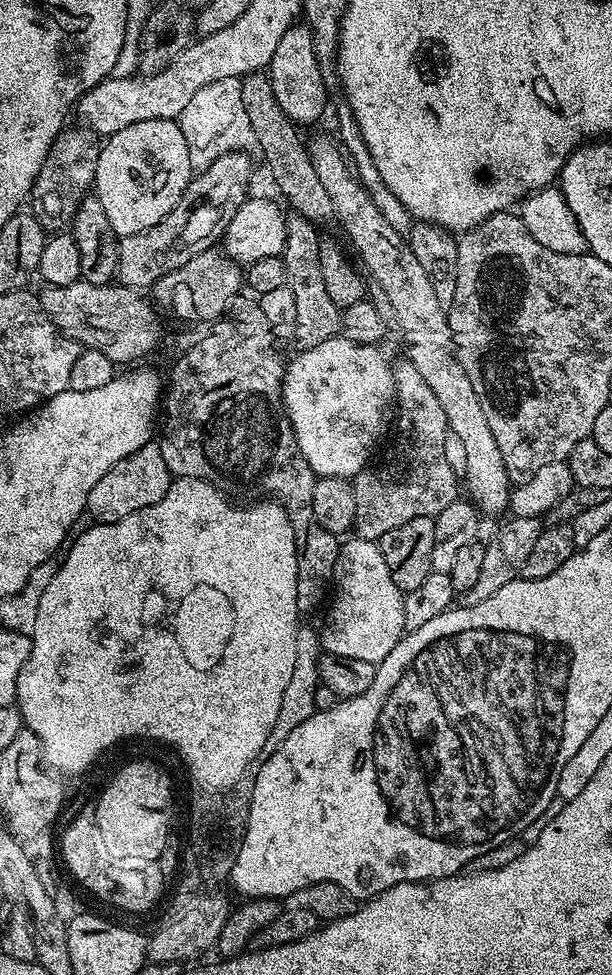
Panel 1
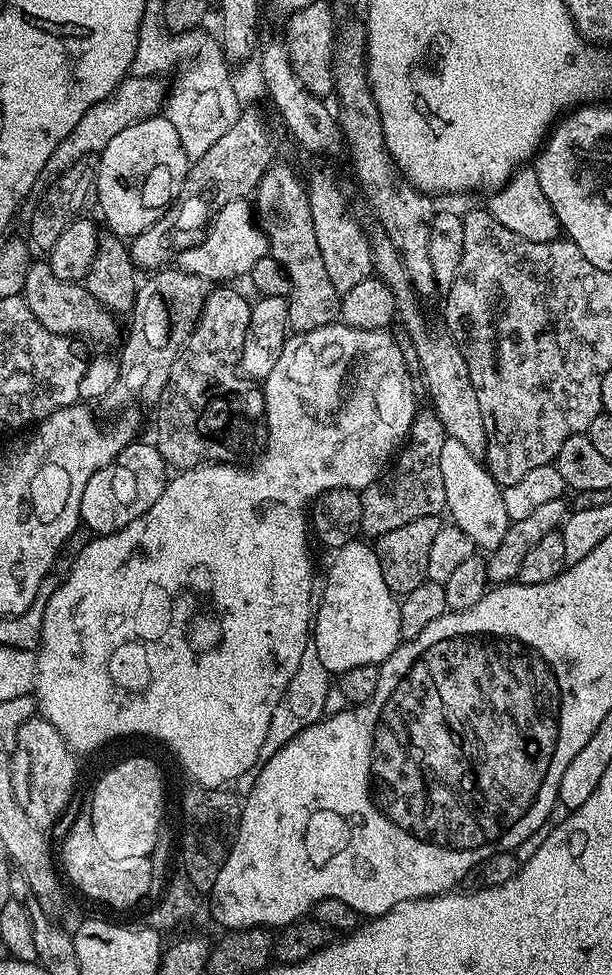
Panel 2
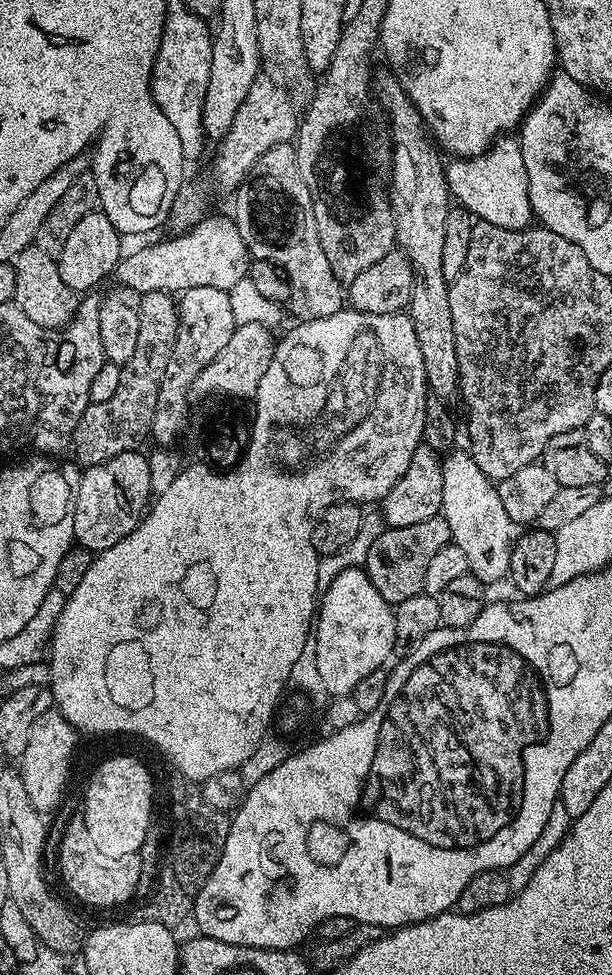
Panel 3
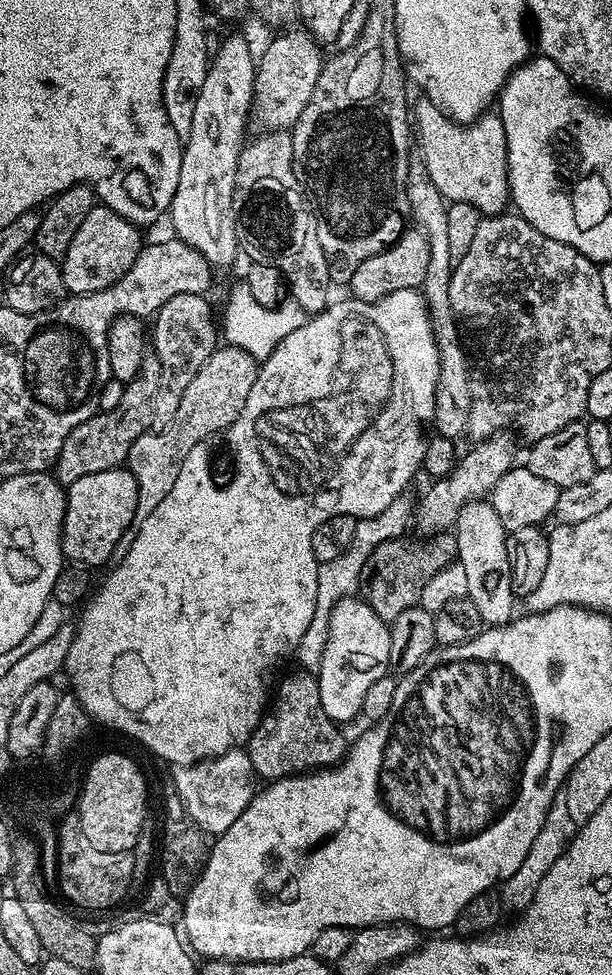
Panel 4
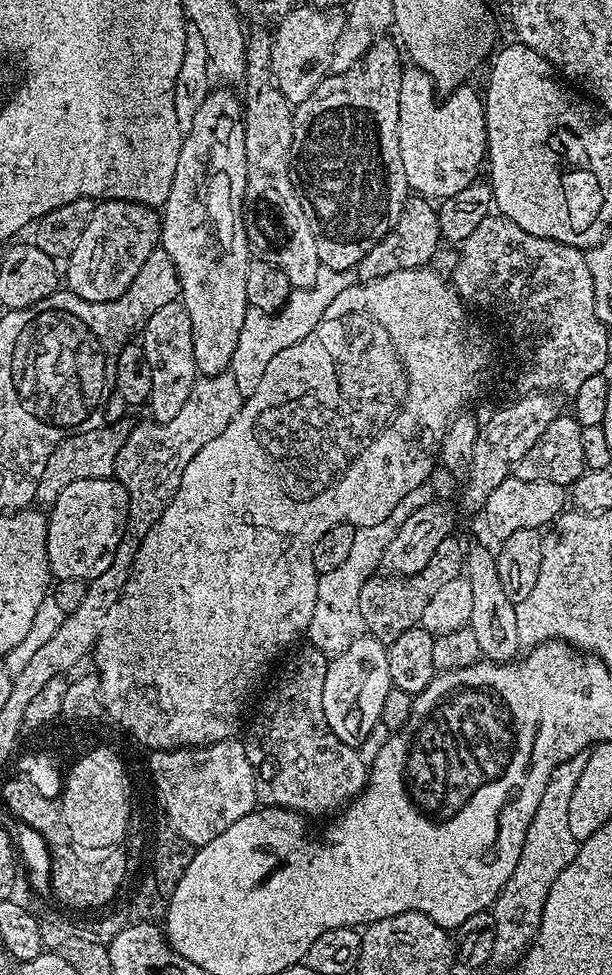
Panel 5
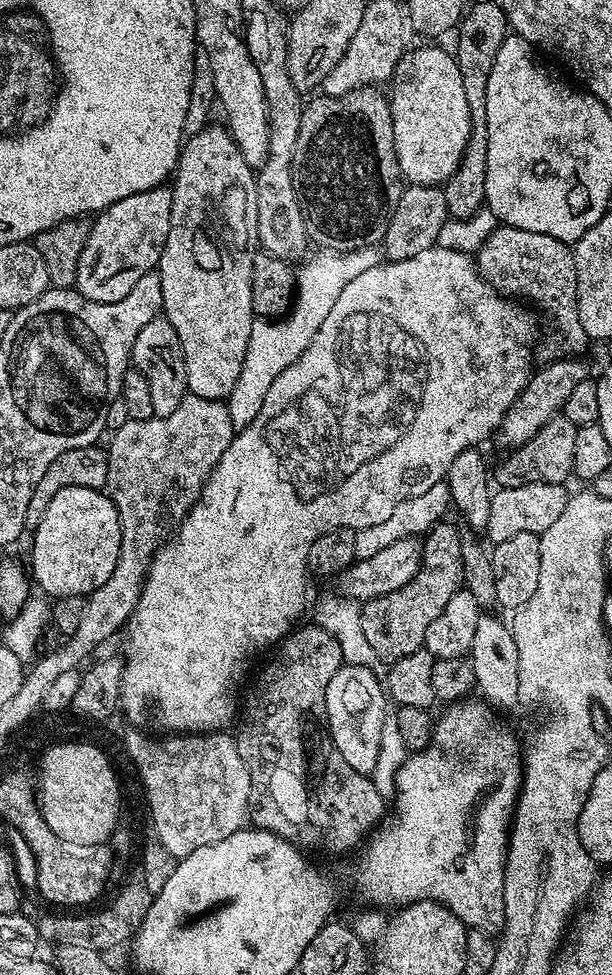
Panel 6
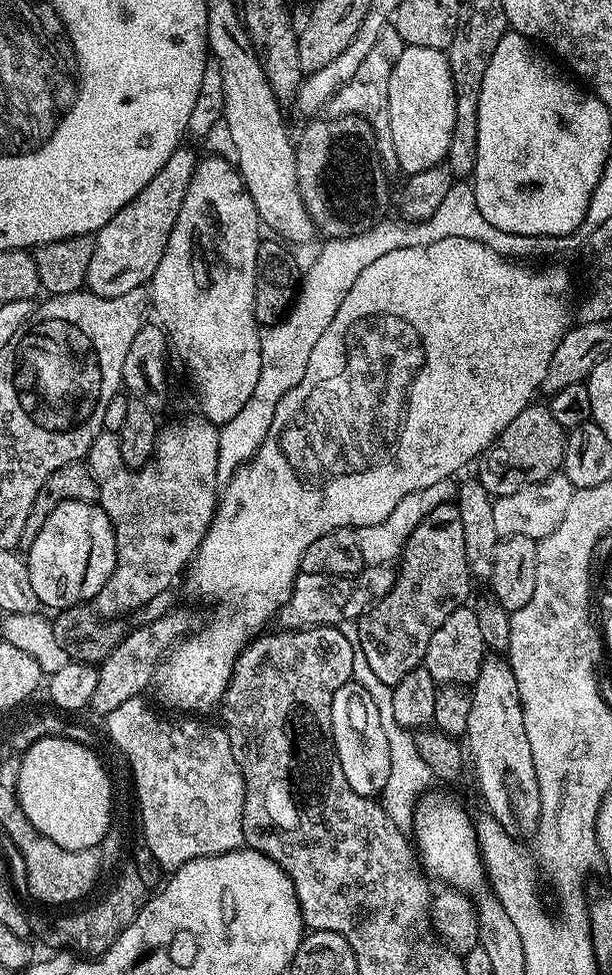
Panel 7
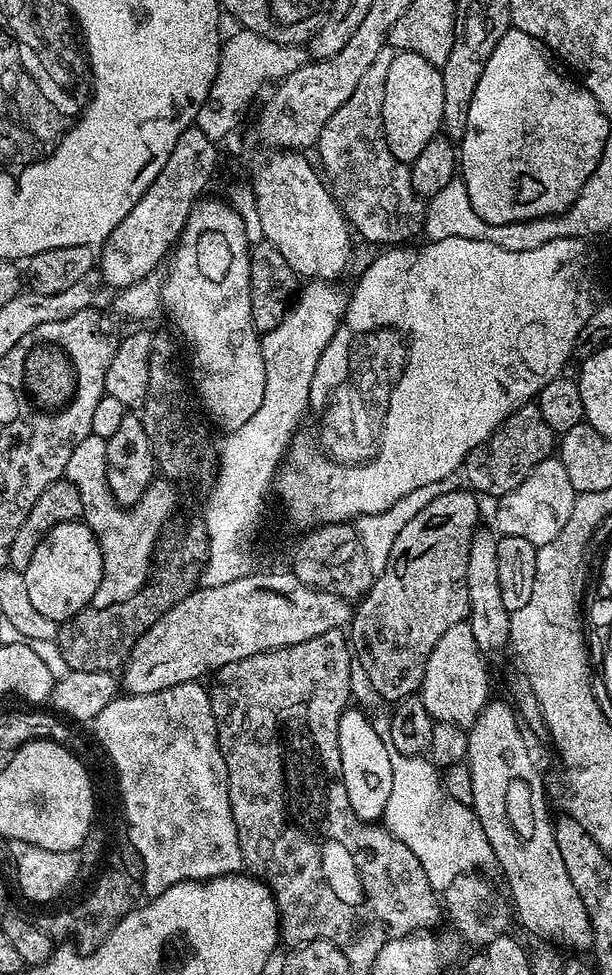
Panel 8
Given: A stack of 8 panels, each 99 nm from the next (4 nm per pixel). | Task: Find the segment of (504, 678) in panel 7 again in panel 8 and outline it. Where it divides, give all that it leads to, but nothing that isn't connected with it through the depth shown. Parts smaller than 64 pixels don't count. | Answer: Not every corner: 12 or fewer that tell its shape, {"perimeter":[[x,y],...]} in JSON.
{"perimeter":[[507,699],[467,729],[470,807],[515,917],[572,954],[590,918]]}

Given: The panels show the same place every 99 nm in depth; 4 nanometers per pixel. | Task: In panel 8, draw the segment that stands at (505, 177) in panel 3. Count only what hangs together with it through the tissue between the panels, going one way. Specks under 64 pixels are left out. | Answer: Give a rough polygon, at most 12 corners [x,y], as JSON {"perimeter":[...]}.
{"perimeter":[[396,52],[382,98],[390,154],[412,161],[442,129],[437,65]]}

